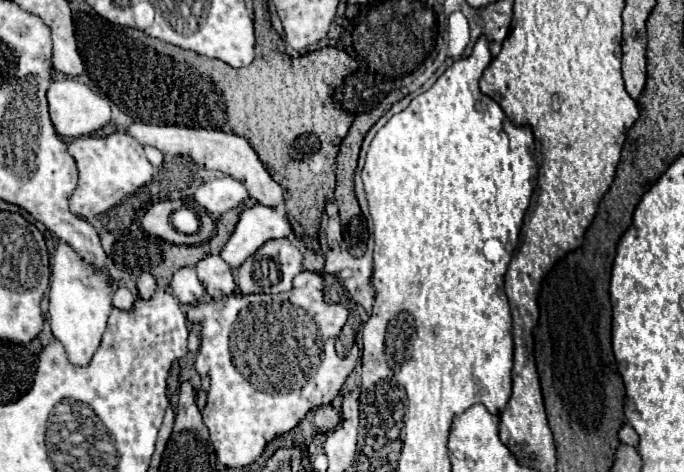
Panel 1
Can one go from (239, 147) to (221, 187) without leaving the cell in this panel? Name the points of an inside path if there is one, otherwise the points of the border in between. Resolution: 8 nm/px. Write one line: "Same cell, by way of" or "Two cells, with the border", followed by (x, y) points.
Two cells, with the border (228, 176), (232, 176), (232, 178), (235, 178), (236, 180), (238, 180), (238, 182), (241, 182), (246, 187), (246, 190), (248, 190), (249, 196)

